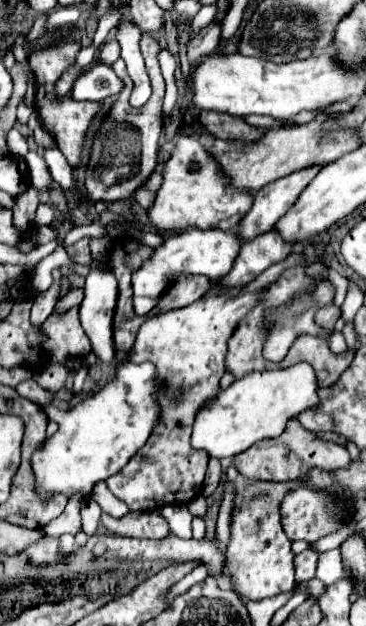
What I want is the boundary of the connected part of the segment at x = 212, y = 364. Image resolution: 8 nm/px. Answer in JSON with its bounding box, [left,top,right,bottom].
[108,293,260,511]

